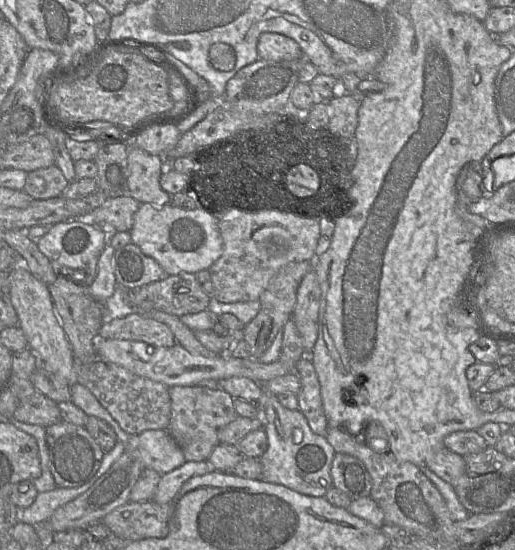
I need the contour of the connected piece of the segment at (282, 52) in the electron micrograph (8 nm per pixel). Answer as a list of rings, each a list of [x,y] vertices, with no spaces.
[[[263,32],[257,43],[259,59],[267,61],[291,61],[305,58],[300,46],[293,39],[275,32]]]

